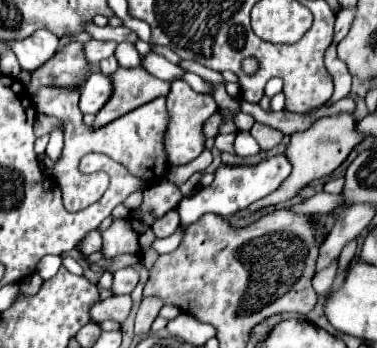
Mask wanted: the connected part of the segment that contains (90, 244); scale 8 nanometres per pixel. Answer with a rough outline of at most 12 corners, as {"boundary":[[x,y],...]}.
{"boundary":[[95,230],[77,246],[83,254],[101,250],[101,234]]}

